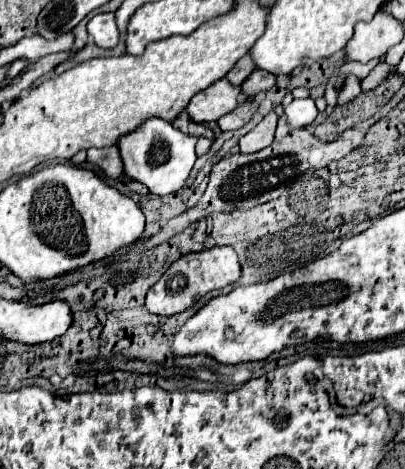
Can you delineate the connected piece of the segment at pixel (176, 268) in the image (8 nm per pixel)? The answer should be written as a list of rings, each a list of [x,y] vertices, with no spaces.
[[[216,246],[216,248],[202,250],[202,252],[192,252],[192,254],[182,256],[180,260],[176,260],[162,274],[162,278],[148,290],[146,308],[152,314],[172,316],[172,314],[178,314],[178,312],[194,306],[194,302],[200,296],[208,294],[210,290],[218,290],[228,284],[234,284],[234,282],[238,282],[238,278],[240,278],[240,262],[238,262],[238,256],[232,246]]]

